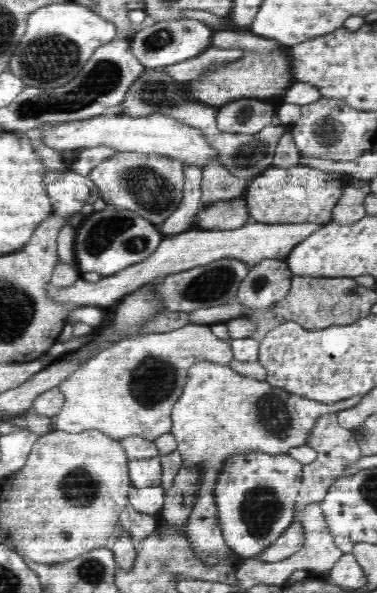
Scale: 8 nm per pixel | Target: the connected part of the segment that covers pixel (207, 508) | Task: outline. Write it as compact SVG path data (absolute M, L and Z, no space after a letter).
M201 361L189 368L187 383L171 410L171 433L176 439L176 450L183 464L202 465L202 482L194 508L186 520L186 534L190 535L193 549L204 556L207 563L215 563L232 552L219 528L213 496L213 485L224 460L236 454L255 451L271 455L288 454L297 446L307 445L307 438L317 418L353 408L361 402L361 396L327 404L297 396L271 386L267 381L242 376L229 366Z

